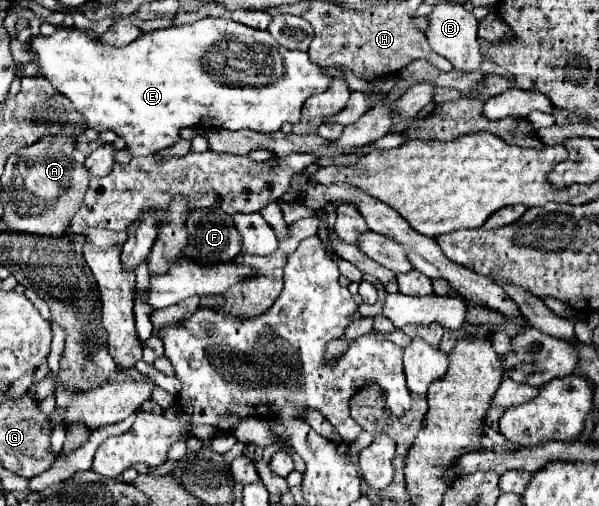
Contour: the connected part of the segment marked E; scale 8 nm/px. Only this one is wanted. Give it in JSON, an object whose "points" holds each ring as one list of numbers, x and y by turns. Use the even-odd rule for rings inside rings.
{"points":[[207,16,193,24,153,30,121,48,103,44,99,38,89,36,89,30,57,26,53,36,33,36,27,52,33,56,41,76,85,114,89,128,99,132,115,130,127,140,127,148,133,156,147,156,171,148,179,140,179,130,185,126,277,132,285,122,297,124,301,120,303,102,329,86,329,76,325,76,317,64,311,64,307,52,285,50,267,30,255,30,217,16],[225,36,227,46,217,46,217,40,225,40],[255,64,267,64,265,76,255,72]]}

